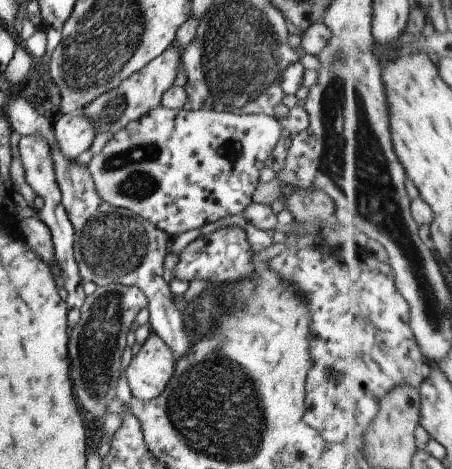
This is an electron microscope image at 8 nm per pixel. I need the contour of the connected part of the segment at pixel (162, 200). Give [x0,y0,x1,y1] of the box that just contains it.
[86,104,281,238]

